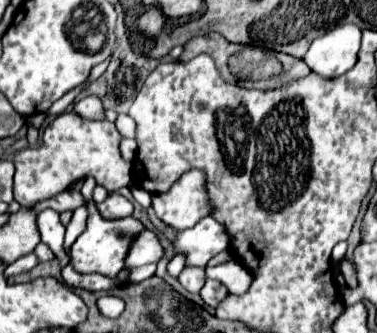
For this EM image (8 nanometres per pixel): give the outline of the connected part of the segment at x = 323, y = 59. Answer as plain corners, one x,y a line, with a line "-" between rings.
356,24
338,26
324,36
316,38
304,56
304,62
312,72
324,78
336,78
346,74
358,60
360,28

